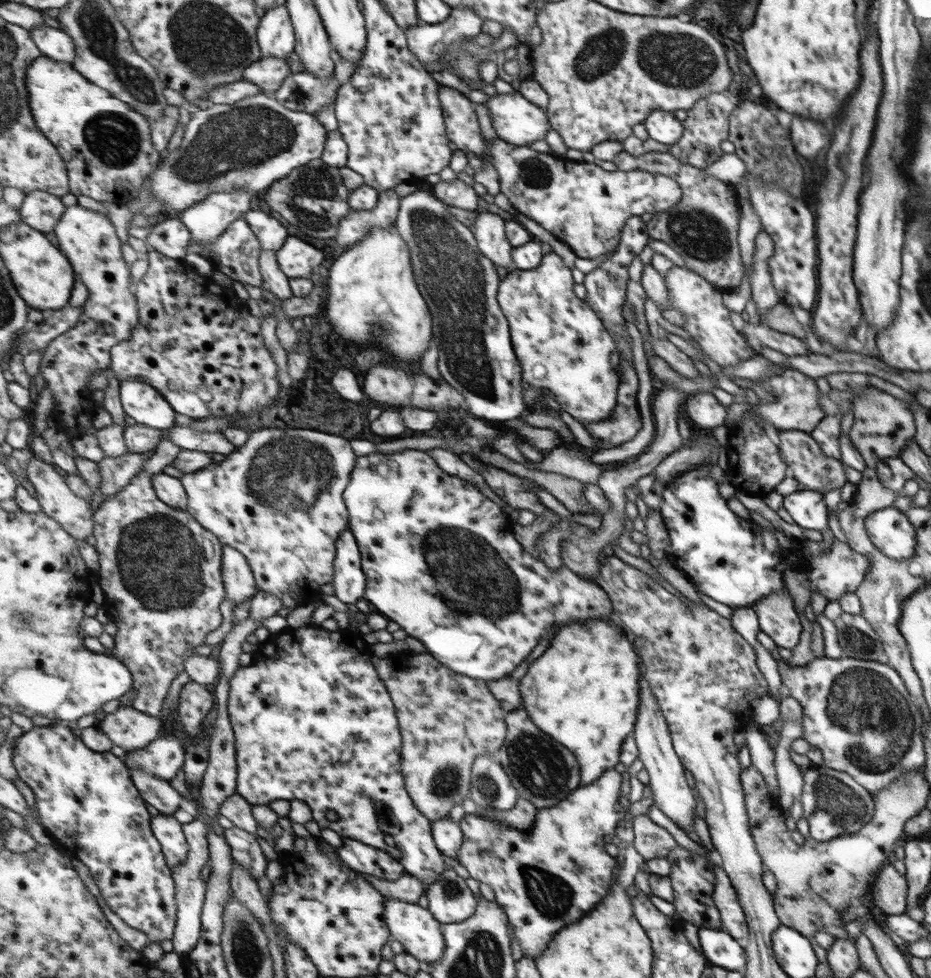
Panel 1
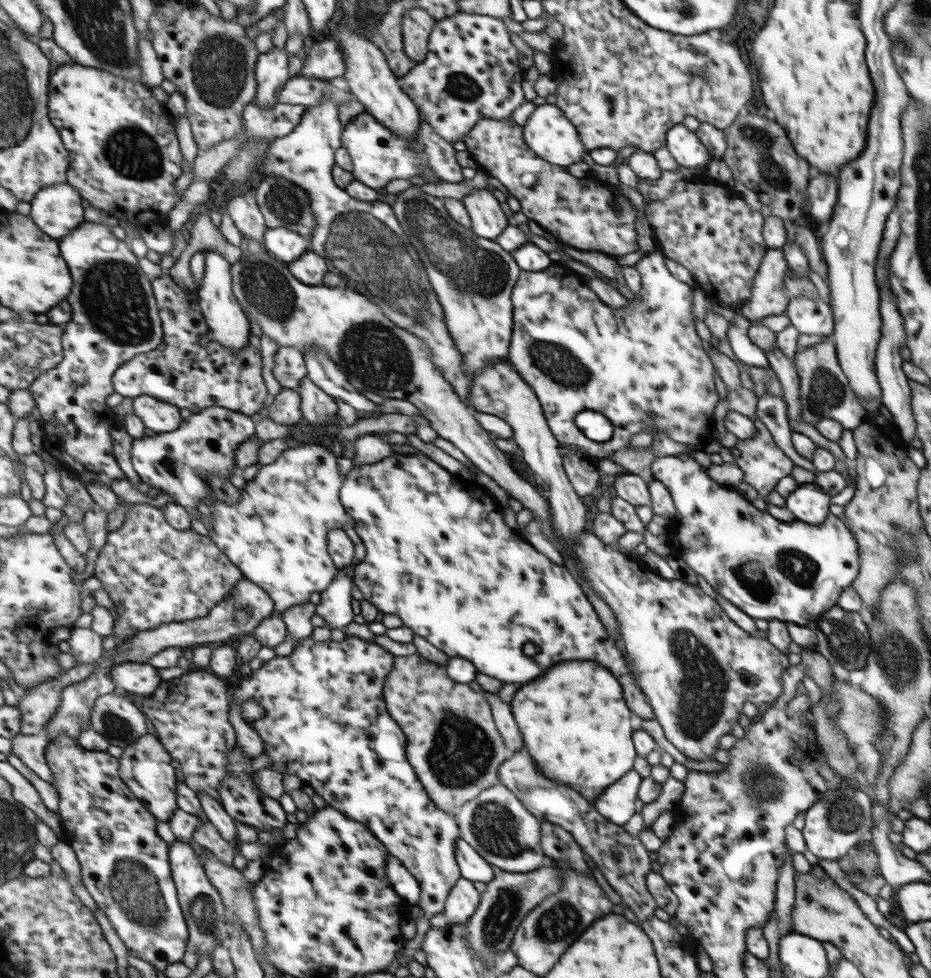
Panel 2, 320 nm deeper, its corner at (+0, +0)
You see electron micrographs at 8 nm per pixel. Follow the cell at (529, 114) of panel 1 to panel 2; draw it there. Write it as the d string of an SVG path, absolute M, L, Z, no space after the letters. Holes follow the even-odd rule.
M555 103L539 105L523 128L527 144L553 164L566 168L588 154L576 127Z

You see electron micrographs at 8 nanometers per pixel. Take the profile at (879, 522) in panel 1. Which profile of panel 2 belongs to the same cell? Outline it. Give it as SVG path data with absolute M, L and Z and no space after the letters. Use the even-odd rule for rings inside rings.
M688 455L654 457L650 469L654 478L668 490L674 504L674 516L667 524L679 542L674 554L703 576L718 595L752 619L780 620L803 627L812 625L819 615L836 606L840 592L854 582L857 564L860 564L858 544L853 542L851 532L838 516L829 513L823 523L816 525L798 520L777 522L771 515L753 508L741 494L715 484L705 468Z

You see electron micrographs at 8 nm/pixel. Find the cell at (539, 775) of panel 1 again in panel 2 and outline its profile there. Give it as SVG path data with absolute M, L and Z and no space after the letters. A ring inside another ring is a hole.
M525 746L500 765L500 782L516 792L517 797L540 820L541 824L548 821L561 826L571 834L583 855L591 858L597 871L620 897L622 906L630 909L635 915L637 923L647 920L654 914L656 902L648 891L646 881L653 856L640 844L639 838L633 837L627 830L621 828L621 825L612 824L610 820L593 811L592 804L585 801L585 798L570 786L557 784L551 778L541 776Z

